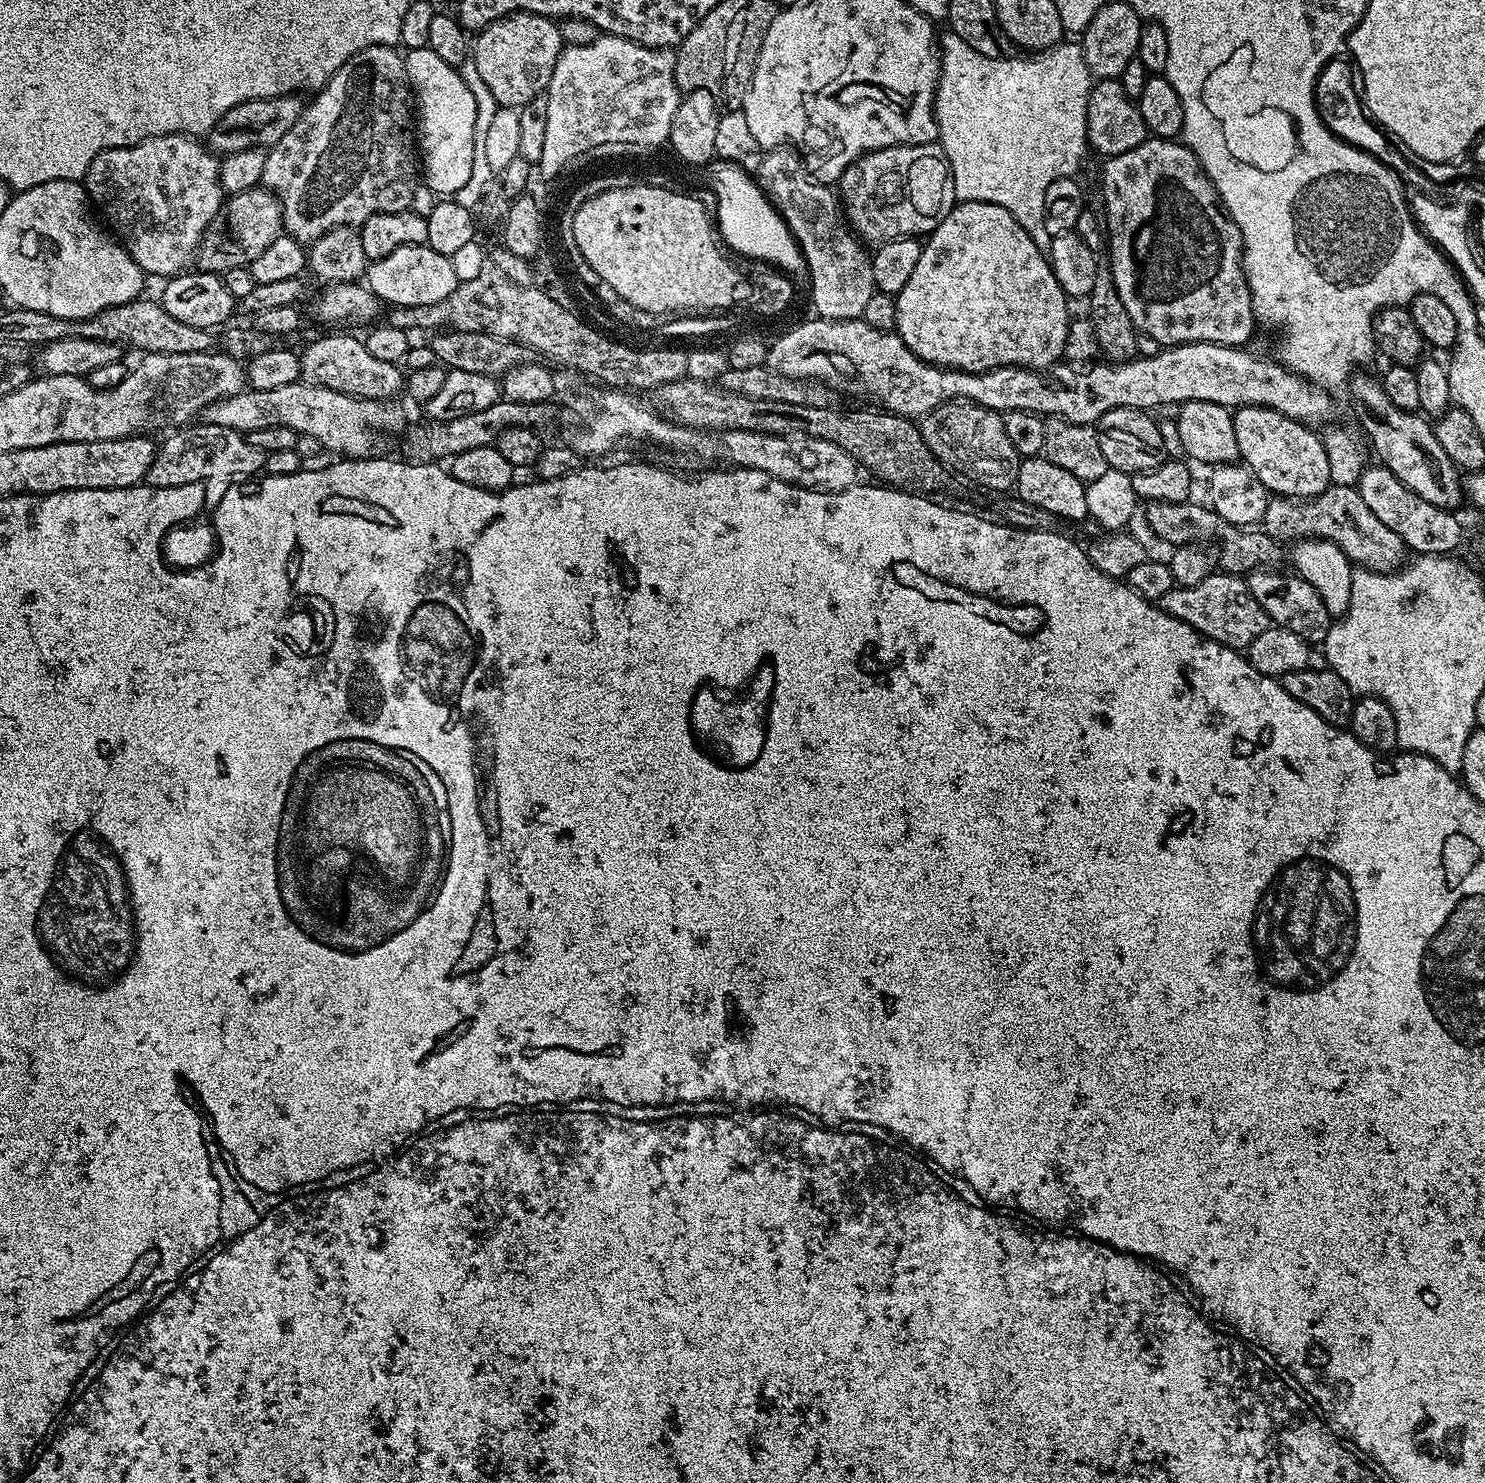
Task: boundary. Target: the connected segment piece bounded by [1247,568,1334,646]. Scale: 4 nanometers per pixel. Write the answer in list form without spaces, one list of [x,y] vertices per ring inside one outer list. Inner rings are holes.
[[[1258,568],[1255,572],[1251,573],[1247,577],[1248,589],[1250,590],[1250,594],[1254,594],[1254,598],[1258,598],[1258,606],[1262,606],[1262,610],[1266,610],[1266,614],[1268,615],[1269,621],[1275,627],[1285,628],[1286,630],[1294,630],[1294,634],[1298,634],[1298,638],[1302,638],[1307,642],[1309,646],[1320,646],[1323,644],[1324,639],[1330,633],[1330,628],[1333,624],[1334,618],[1330,613],[1326,610],[1326,606],[1322,602],[1322,598],[1318,598],[1318,590],[1314,590],[1314,586],[1310,586],[1310,582],[1306,582],[1301,576],[1293,574],[1291,571],[1288,572],[1276,572],[1280,570],[1273,570],[1272,568]]]

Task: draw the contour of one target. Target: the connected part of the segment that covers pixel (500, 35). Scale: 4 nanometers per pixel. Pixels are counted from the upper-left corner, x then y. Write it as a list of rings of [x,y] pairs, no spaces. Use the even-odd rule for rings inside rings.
[[[516,12],[495,20],[475,33],[470,55],[499,107],[519,110],[523,104],[530,102],[530,98],[547,93],[548,83],[565,47],[560,36],[560,25],[553,17]]]

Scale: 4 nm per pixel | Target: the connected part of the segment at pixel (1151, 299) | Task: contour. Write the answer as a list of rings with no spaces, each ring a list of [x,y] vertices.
[[[1149,138],[1143,140],[1138,146],[1134,146],[1134,150],[1126,150],[1126,154],[1118,154],[1117,156],[1107,157],[1103,161],[1104,173],[1100,176],[1100,184],[1104,187],[1104,212],[1108,215],[1108,222],[1106,218],[1106,263],[1112,267],[1112,277],[1114,278],[1114,286],[1118,290],[1118,298],[1122,298],[1122,306],[1126,306],[1126,314],[1130,314],[1130,318],[1134,322],[1137,333],[1144,333],[1154,338],[1162,346],[1175,346],[1177,344],[1221,344],[1227,348],[1239,348],[1247,345],[1247,340],[1251,338],[1252,331],[1258,328],[1258,321],[1254,310],[1252,309],[1252,295],[1250,294],[1250,286],[1248,285],[1248,278],[1244,274],[1244,266],[1242,263],[1242,253],[1244,251],[1244,243],[1240,237],[1238,226],[1233,220],[1228,217],[1225,212],[1223,204],[1220,202],[1220,195],[1216,193],[1216,187],[1210,182],[1210,178],[1204,172],[1204,167],[1198,162],[1198,158],[1188,149],[1187,144],[1177,142],[1175,139],[1161,140],[1159,138]]]

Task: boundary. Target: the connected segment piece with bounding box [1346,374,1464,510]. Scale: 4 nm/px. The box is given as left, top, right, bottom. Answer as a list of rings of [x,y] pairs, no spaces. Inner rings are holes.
[[[1353,375],[1349,379],[1346,391],[1356,403],[1356,416],[1380,459],[1377,461],[1426,502],[1439,508],[1457,509],[1457,505],[1464,500],[1462,476],[1456,463],[1438,443],[1435,427],[1423,415],[1394,406],[1377,377],[1375,380],[1372,376],[1360,375]]]

